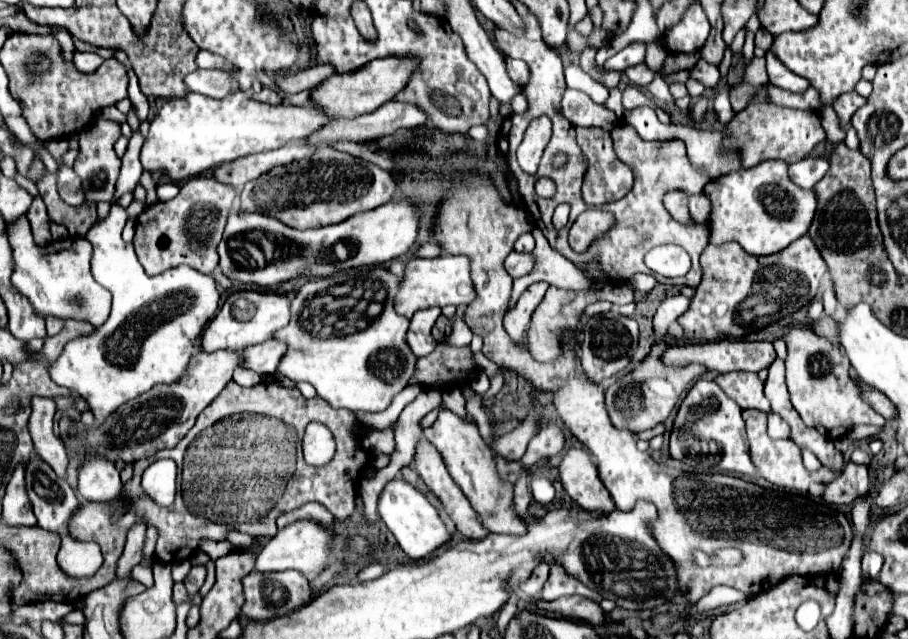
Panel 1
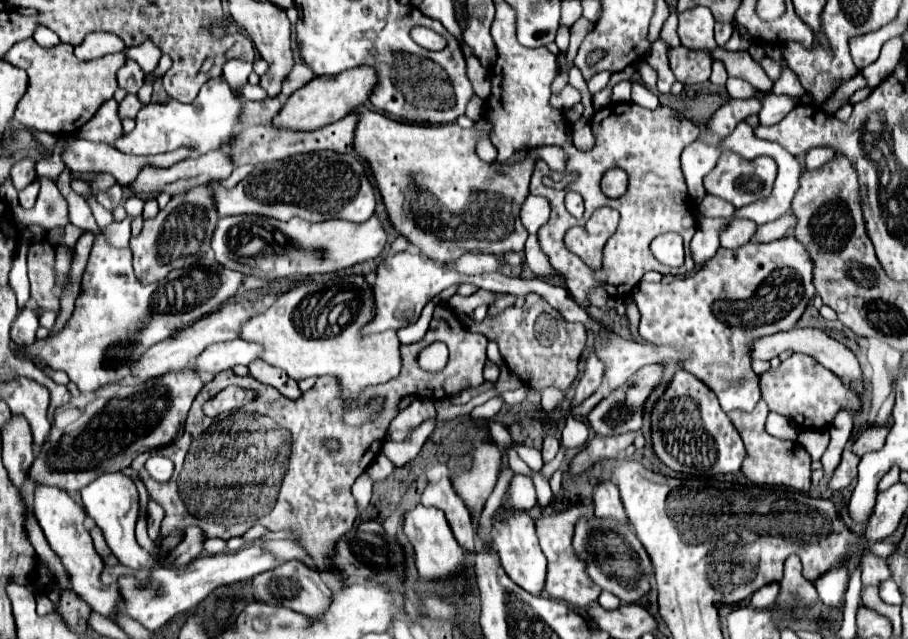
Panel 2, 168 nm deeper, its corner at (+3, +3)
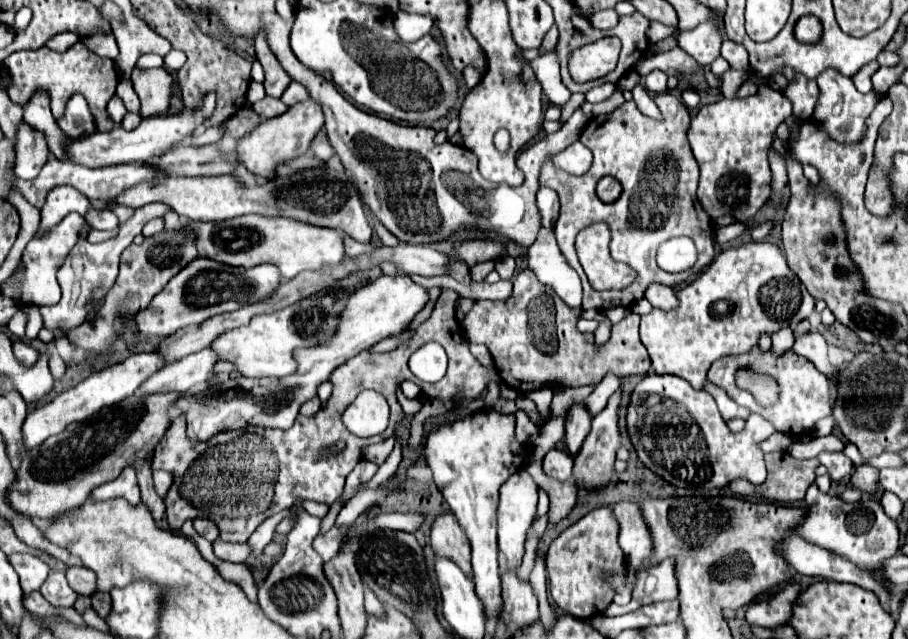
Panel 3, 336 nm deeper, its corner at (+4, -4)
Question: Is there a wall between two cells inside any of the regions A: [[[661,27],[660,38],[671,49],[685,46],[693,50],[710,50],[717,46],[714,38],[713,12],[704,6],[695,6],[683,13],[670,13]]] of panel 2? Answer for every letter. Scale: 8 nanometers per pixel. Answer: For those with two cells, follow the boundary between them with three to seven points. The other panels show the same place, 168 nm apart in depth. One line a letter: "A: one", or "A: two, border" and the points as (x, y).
A: two, border (679, 14), (676, 34), (681, 45)

